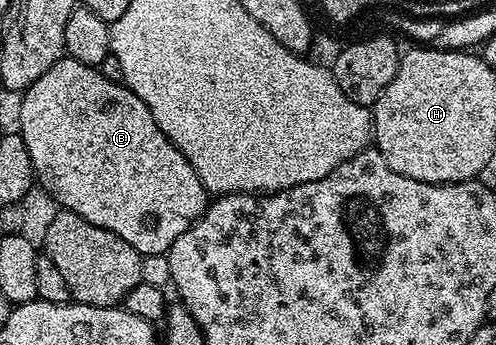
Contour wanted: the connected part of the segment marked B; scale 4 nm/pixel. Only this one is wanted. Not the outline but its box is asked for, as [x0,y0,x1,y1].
[17,58,209,258]

